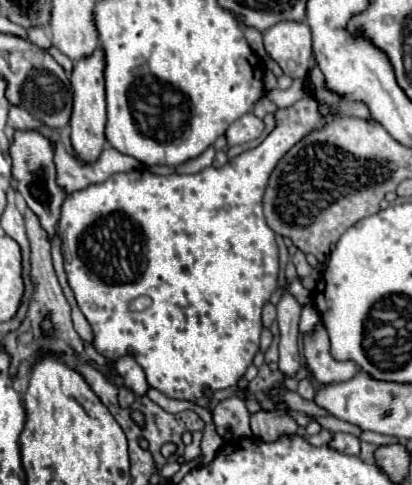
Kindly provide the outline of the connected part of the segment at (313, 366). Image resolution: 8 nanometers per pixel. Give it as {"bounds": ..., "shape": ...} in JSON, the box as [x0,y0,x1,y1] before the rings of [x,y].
{"bounds":[303,323,359,385],"shape":[[[321,323],[313,335],[303,337],[303,343],[305,343],[307,367],[321,385],[343,383],[349,381],[353,375],[357,375],[359,367],[353,361],[335,361],[329,355],[329,337]]]}

